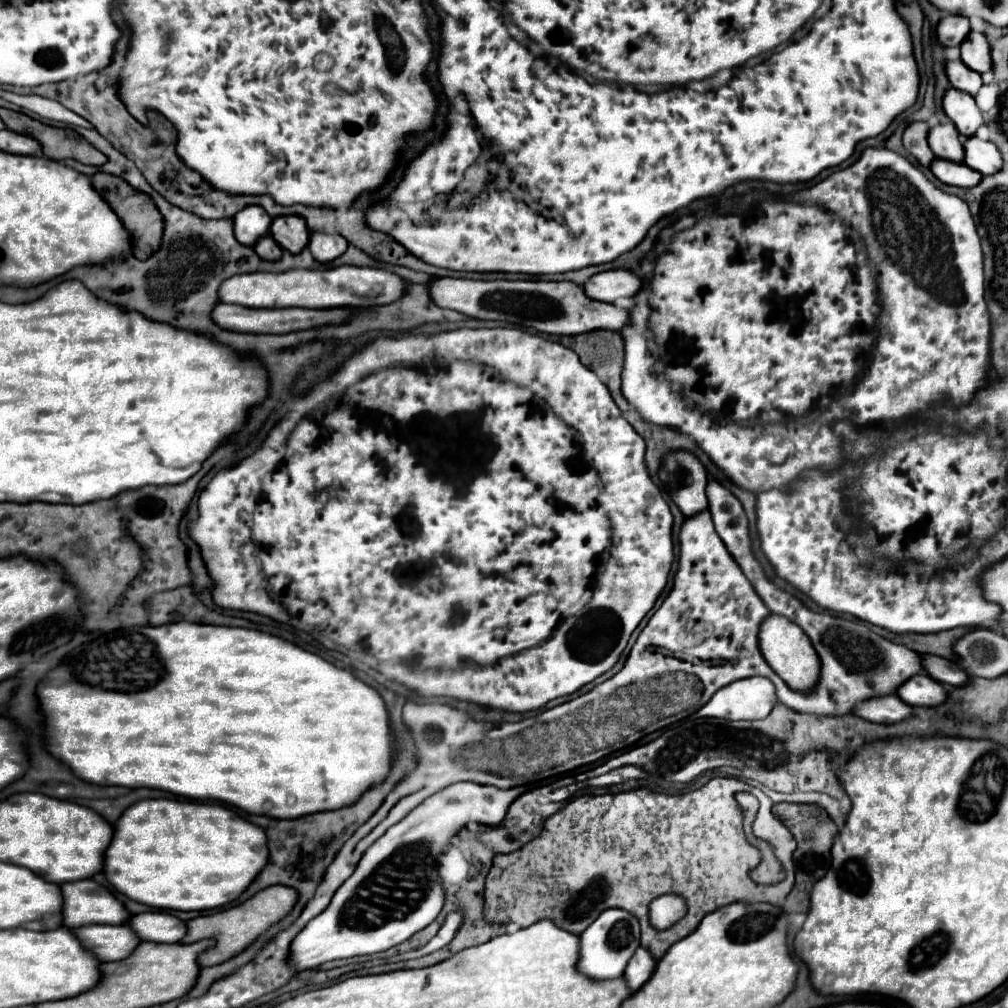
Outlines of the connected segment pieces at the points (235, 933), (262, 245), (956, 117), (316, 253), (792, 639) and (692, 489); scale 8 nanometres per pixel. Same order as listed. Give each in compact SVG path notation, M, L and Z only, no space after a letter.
M285 885L267 887L235 907L229 907L225 911L217 911L213 915L201 915L201 917L187 921L187 935L181 939L181 943L193 943L199 939L215 939L215 947L203 951L199 955L197 963L199 963L199 967L211 967L215 963L223 963L229 957L241 953L253 939L257 939L273 923L281 921L291 911L295 901L297 901L297 893L293 893L293 889L289 889Z
M269 235L263 237L261 241L257 241L257 247L253 247L253 249L265 261L279 261L281 259L281 253L283 253L283 249Z
M953 87L947 89L943 95L943 111L955 123L957 131L965 137L975 135L977 127L983 125L983 117L975 99L965 91Z
M313 233L311 241L309 241L309 251L313 255L315 261L319 263L331 263L333 259L337 259L339 255L345 253L347 249L347 241L337 237L337 235L327 235L327 233Z
M767 615L765 621L761 623L759 629L759 649L765 657L765 661L771 665L771 669L785 681L789 683L791 689L801 689L801 691L809 691L815 687L817 677L819 677L819 661L817 661L817 653L809 641L809 637L803 633L803 629L799 625L795 625L793 621L781 617L781 615Z
M673 451L665 457L659 479L671 489L671 499L685 517L695 517L709 507L705 487L707 473L697 457L687 451Z

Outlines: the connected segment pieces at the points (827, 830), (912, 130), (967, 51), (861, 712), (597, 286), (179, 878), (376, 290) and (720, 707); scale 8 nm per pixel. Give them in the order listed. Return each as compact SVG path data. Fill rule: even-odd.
M777 803L773 805L773 815L793 833L797 841L797 851L795 851L795 865L797 865L797 881L793 891L789 893L789 899L785 901L785 913L797 913L797 911L807 911L809 909L809 893L817 879L821 879L827 869L831 867L831 845L837 835L835 823L829 819L827 811L819 805L799 805L799 803Z
M913 121L905 127L903 131L903 145L905 149L921 163L921 165L929 165L935 155L933 151L929 149L929 143L925 141L925 133L929 133L929 125L923 123L923 121Z
M971 31L967 35L967 39L961 43L961 61L977 71L977 73L985 73L991 69L991 55L989 55L989 43L985 39L983 33Z
M891 693L891 695L871 697L871 699L857 703L853 713L873 723L897 723L911 715L911 707L905 705L895 693Z
M625 269L597 273L583 283L585 295L603 303L613 303L619 297L633 297L639 289L641 281Z
M143 799L127 807L113 825L113 839L105 851L103 873L107 881L125 897L175 911L205 911L217 909L237 899L265 863L265 833L229 809L209 803L189 803L171 799Z
M333 267L333 269L291 269L285 273L245 273L229 277L219 287L221 303L235 303L259 309L335 309L335 307L373 307L387 305L403 295L405 283L401 277L373 267Z
M767 677L739 679L719 689L707 705L703 705L697 717L719 719L763 719L775 707L775 685Z

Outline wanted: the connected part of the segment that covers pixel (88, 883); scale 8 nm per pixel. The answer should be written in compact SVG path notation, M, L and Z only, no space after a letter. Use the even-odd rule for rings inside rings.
M93 879L71 881L59 885L63 895L63 925L75 929L77 925L105 923L105 925L123 925L129 919L125 907Z

